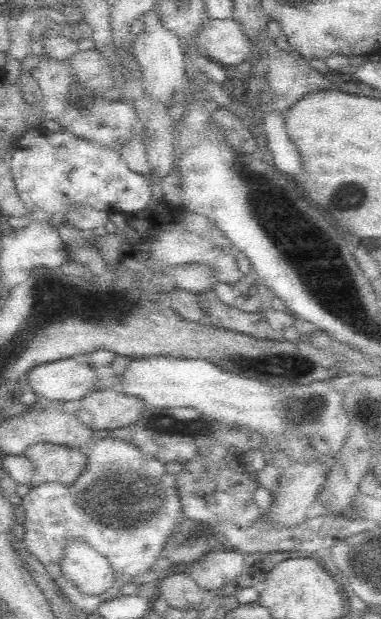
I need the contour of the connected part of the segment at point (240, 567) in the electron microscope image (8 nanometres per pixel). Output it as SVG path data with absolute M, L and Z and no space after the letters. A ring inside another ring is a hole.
M214 551L210 557L204 557L188 567L188 575L192 581L204 591L224 589L228 583L236 583L238 575L246 575L250 571L244 569L244 557L236 551Z

